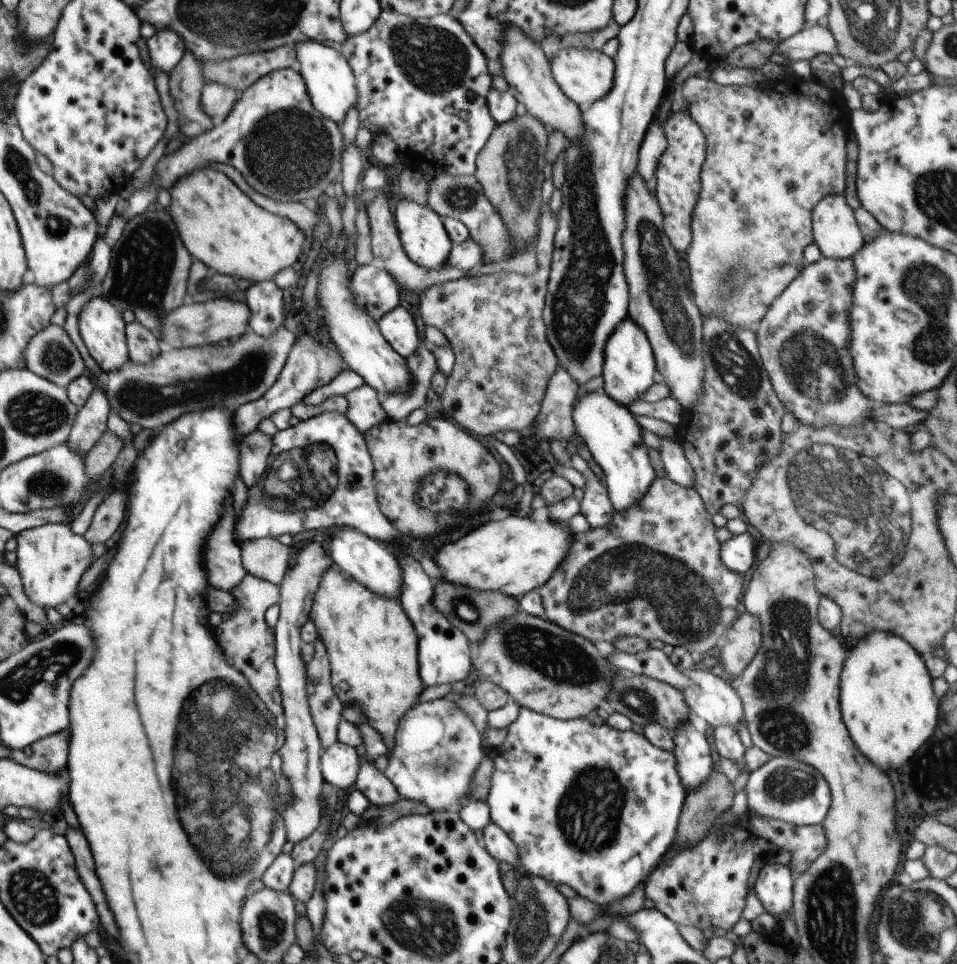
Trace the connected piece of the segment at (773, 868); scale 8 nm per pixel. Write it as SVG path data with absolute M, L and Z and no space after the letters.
M770 862L763 866L753 888L766 913L779 919L793 910L794 879L787 866Z

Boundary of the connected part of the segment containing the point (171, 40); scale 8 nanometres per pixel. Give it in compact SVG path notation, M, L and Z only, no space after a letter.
M170 28L158 30L152 37L147 39L146 45L152 67L156 70L162 70L166 74L169 74L180 62L185 48L182 38Z

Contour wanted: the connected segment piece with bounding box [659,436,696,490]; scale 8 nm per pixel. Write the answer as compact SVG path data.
M660 437L660 458L667 476L674 484L694 490L694 470L684 456L681 445L670 438Z

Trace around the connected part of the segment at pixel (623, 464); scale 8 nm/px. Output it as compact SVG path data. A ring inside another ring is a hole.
M586 392L573 407L573 421L576 434L588 446L593 460L606 476L606 488L615 512L626 512L648 492L650 484L657 477L648 447L642 441L642 427L628 407L614 402L606 392Z

